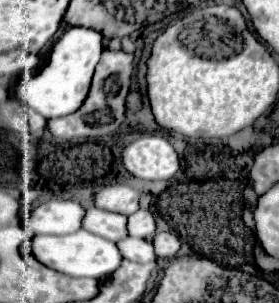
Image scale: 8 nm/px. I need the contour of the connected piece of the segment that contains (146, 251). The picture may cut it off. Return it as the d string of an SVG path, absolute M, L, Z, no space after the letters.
M127 236L123 240L117 242L119 252L123 254L123 258L131 260L131 262L153 262L155 260L155 252L153 252L153 244L143 240L143 238L133 238Z

